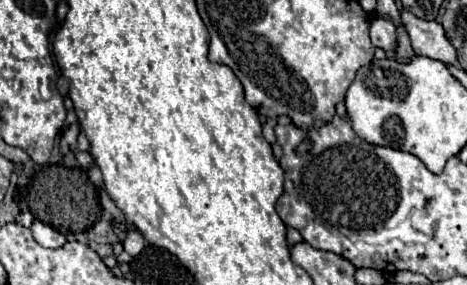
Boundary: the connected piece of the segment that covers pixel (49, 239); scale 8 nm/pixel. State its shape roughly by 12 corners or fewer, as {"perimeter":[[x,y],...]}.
{"perimeter":[[34,221],[32,235],[42,247],[60,249],[66,237],[42,221]]}

